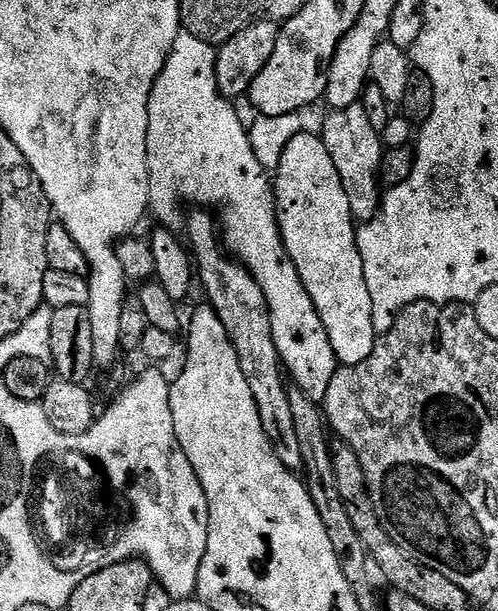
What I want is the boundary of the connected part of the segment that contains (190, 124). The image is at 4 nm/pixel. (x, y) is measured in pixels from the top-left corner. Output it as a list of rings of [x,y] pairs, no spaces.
[[[179,32],[176,36],[176,44],[172,44],[172,52],[168,56],[166,66],[162,70],[162,75],[158,77],[157,84],[154,85],[152,96],[148,100],[148,176],[150,177],[150,208],[149,213],[155,214],[159,218],[161,225],[166,228],[174,228],[178,222],[181,223],[184,214],[181,214],[182,205],[185,202],[191,202],[194,208],[214,208],[210,206],[222,206],[222,218],[220,214],[220,234],[224,239],[224,246],[227,251],[241,265],[245,266],[250,277],[258,283],[258,286],[264,294],[266,307],[270,310],[270,323],[272,324],[272,336],[276,344],[276,352],[282,360],[282,364],[287,375],[290,374],[292,382],[299,386],[304,393],[311,398],[314,403],[321,403],[326,397],[328,386],[332,384],[332,376],[336,369],[336,359],[332,352],[332,344],[328,340],[328,332],[324,332],[324,324],[320,320],[320,316],[316,312],[316,308],[312,304],[312,300],[308,296],[308,292],[304,288],[304,284],[300,280],[300,276],[296,272],[296,264],[292,264],[292,260],[286,251],[286,245],[282,239],[282,233],[278,227],[278,208],[274,205],[274,183],[271,175],[262,167],[260,160],[256,160],[256,156],[252,152],[252,144],[248,133],[247,123],[238,119],[238,114],[233,110],[231,103],[223,98],[218,92],[216,84],[216,60],[218,55],[215,47],[209,46],[204,40],[200,40],[196,36],[185,32]]]

